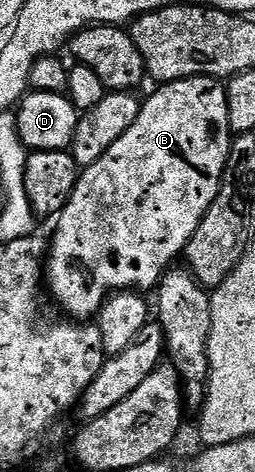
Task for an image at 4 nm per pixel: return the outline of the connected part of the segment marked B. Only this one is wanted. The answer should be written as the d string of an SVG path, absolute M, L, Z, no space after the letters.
M186 77L183 81L167 81L159 84L157 88L158 90L150 98L145 98L142 101L142 110L136 119L136 123L132 123L132 127L128 127L128 131L124 131L124 135L120 135L120 139L116 139L116 143L112 143L112 147L108 147L104 156L96 159L96 163L85 166L81 170L68 203L56 218L58 226L54 229L54 241L52 237L48 245L48 256L44 262L44 281L48 286L49 296L51 293L58 300L58 305L66 312L63 314L67 318L97 318L102 306L115 293L147 291L146 289L157 290L167 269L177 262L174 261L177 257L179 260L185 254L186 244L192 239L192 235L196 235L196 227L200 227L208 207L212 207L212 199L216 199L216 195L222 186L222 176L226 170L226 160L230 154L230 142L232 140L232 132L229 127L228 99L226 98L227 86L221 80L213 77Z

